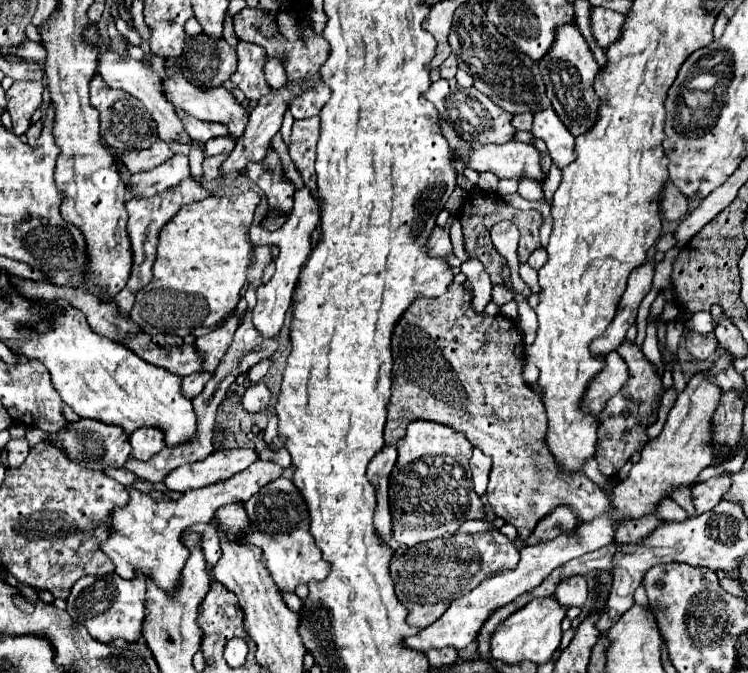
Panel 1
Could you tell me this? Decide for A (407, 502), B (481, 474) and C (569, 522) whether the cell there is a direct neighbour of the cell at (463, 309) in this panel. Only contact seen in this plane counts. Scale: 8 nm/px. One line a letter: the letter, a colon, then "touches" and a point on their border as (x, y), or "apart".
A: touches (441, 424)
B: touches (491, 464)
C: touches (551, 511)

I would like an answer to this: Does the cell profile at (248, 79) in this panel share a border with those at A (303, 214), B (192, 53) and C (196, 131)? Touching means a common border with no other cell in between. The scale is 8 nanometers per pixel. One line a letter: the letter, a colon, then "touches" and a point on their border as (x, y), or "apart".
A: apart
B: touches (236, 63)
C: apart

